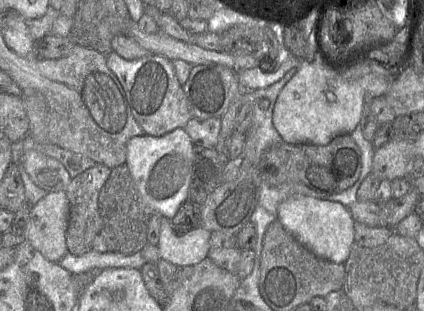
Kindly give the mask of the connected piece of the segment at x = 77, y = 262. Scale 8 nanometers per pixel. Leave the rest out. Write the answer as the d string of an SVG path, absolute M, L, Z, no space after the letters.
M89 250L83 255L75 256L67 253L58 264L72 275L89 275L95 277L107 268L133 268L140 270L146 263L141 253L123 255L119 252L105 252Z

